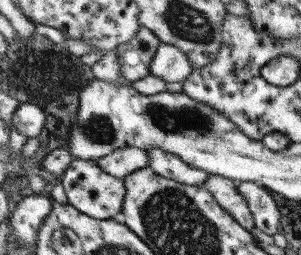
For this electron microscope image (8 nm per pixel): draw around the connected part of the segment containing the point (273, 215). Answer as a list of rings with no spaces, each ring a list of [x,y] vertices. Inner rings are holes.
[[[251,181],[238,183],[238,189],[253,212],[256,227],[268,235],[279,233],[283,215],[269,190]]]

